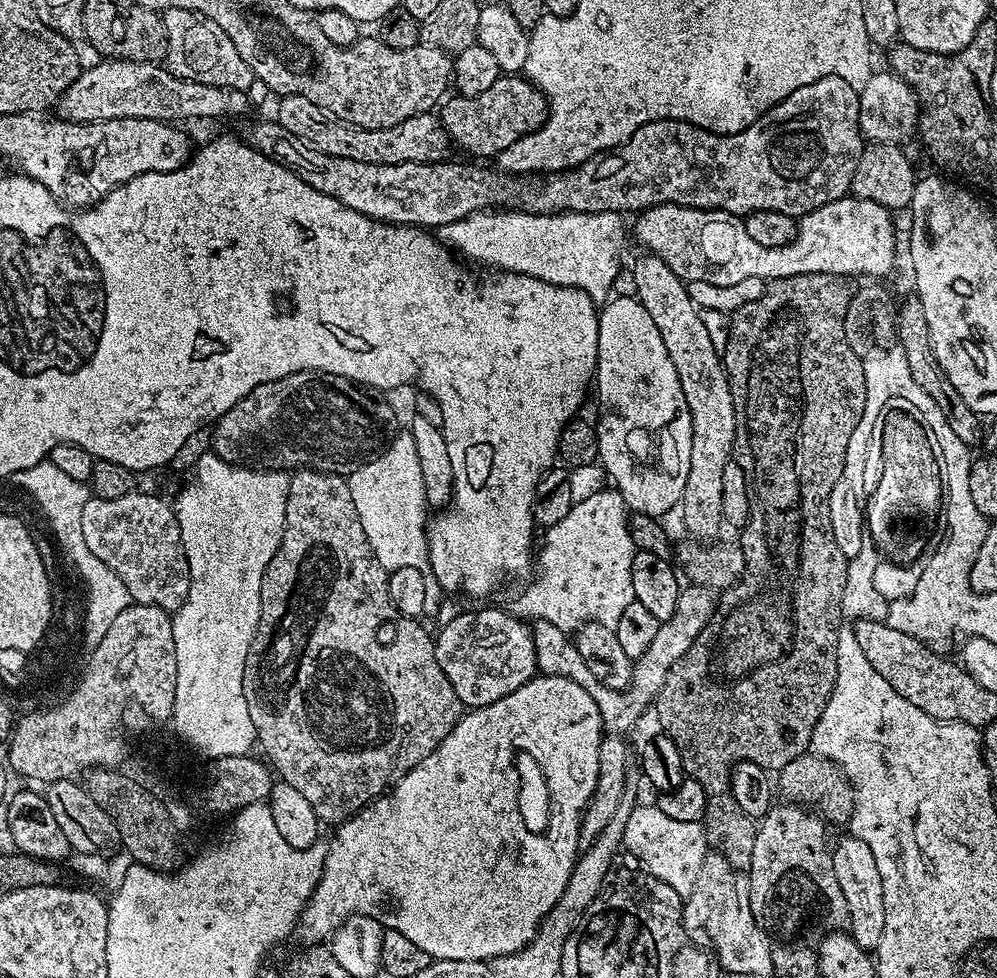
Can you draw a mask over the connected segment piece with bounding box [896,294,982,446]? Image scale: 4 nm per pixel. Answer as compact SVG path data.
M909 294L904 301L899 301L896 313L896 340L899 355L906 358L910 378L914 378L917 388L926 390L926 394L934 398L934 406L942 410L946 422L950 422L950 428L954 430L954 434L958 434L958 438L962 438L964 444L975 445L975 440L980 436L981 417L972 412L966 402L962 402L962 394L958 394L958 390L954 390L954 385L950 383L950 378L946 378L946 370L942 370L934 354L934 346L930 342L930 322L926 309L922 306L920 297L915 294Z

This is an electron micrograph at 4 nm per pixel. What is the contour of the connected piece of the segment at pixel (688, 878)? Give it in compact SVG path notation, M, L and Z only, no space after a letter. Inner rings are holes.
M642 804L633 807L626 822L623 847L629 848L644 863L641 864L643 871L666 882L666 886L673 888L681 898L686 898L690 890L694 890L698 870L702 870L702 859L696 856L698 825L694 822L674 822L666 818L658 806L652 805L651 808L648 804Z

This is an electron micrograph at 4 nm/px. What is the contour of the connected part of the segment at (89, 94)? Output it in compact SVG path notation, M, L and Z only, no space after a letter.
M133 60L99 61L93 68L85 67L80 76L65 90L58 105L59 115L74 124L93 124L99 120L114 118L150 118L151 120L166 120L169 122L184 122L180 120L212 120L215 116L224 116L229 112L232 116L240 116L248 108L248 92L240 92L237 88L219 88L202 82L194 82L186 78L178 78L160 64L147 64Z

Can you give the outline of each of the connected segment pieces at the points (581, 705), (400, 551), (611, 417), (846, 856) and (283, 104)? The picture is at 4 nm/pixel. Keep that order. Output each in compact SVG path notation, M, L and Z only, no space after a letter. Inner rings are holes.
M537 674L531 680L525 682L522 686L518 686L518 690L514 690L514 694L506 694L506 698L498 698L498 702L490 702L490 706L482 706L481 708L473 708L465 711L459 722L454 726L454 730L450 730L450 734L446 736L443 743L439 745L418 766L414 766L409 770L403 778L391 788L385 791L384 795L376 797L371 804L361 808L360 811L355 812L348 820L344 821L337 827L336 833L332 836L332 841L327 841L326 844L326 858L324 859L324 869L322 870L322 878L318 882L318 886L314 890L311 900L304 908L304 913L300 915L300 922L298 925L298 936L305 941L305 945L312 946L317 942L324 942L331 937L338 925L342 923L348 916L369 916L378 921L379 924L384 925L385 929L390 932L397 932L398 934L406 934L406 938L410 938L410 942L414 942L417 946L422 946L422 950L426 950L426 954L431 956L433 960L461 960L462 962L470 962L471 960L485 960L486 958L498 958L505 956L511 952L517 952L526 947L529 942L536 937L536 931L540 928L540 923L546 919L550 914L550 910L554 910L554 906L558 902L558 898L562 898L562 890L566 890L566 882L570 882L570 874L576 865L576 857L581 851L582 843L580 844L580 823L584 820L584 811L590 808L593 803L593 796L596 787L598 786L598 750L599 744L604 739L606 733L604 731L604 723L598 714L598 706L594 706L594 698L590 698L588 691L582 687L578 682L574 682L568 676L549 676L547 674ZM516 752L525 752L534 763L540 767L540 772L544 775L544 780L548 783L548 800L552 803L552 813L548 816L548 836L543 836L540 832L531 832L530 829L524 825L524 816L520 813L520 776L516 773Z
M411 431L393 435L392 443L377 460L354 470L347 477L350 494L354 498L354 506L358 510L358 518L362 518L362 530L366 530L366 538L382 567L389 573L404 566L427 569L429 564L428 533L426 531L426 501L422 484L422 469L418 463L418 449L414 447Z
M613 295L599 309L600 321L598 322L598 346L596 347L596 374L594 377L595 391L600 391L600 421L595 421L594 427L598 434L598 450L600 451L599 463L602 465L607 479L614 483L615 491L622 494L625 505L632 512L641 512L651 516L663 517L663 512L668 512L672 507L679 505L684 499L686 490L686 474L690 474L690 442L692 441L692 419L690 406L686 406L686 394L682 394L682 382L678 382L678 370L674 362L670 362L670 354L666 354L666 342L662 342L662 334L658 334L658 326L654 326L654 318L650 318L646 306L635 296L622 298Z
M845 834L831 849L834 878L838 878L838 886L842 886L842 895L846 897L848 911L848 927L854 942L865 950L875 950L882 938L884 925L884 903L882 902L882 874L878 874L878 862L874 862L874 854L870 854L870 846L858 837Z
M301 96L279 97L280 105L276 108L274 119L290 134L302 138L314 150L322 150L322 154L334 154L338 158L354 158L354 162L374 162L375 164L397 164L398 162L422 162L438 164L445 159L450 149L448 132L439 115L423 112L414 118L406 118L406 122L398 122L398 126L370 130L355 128L353 124L345 124L323 112L310 98Z

